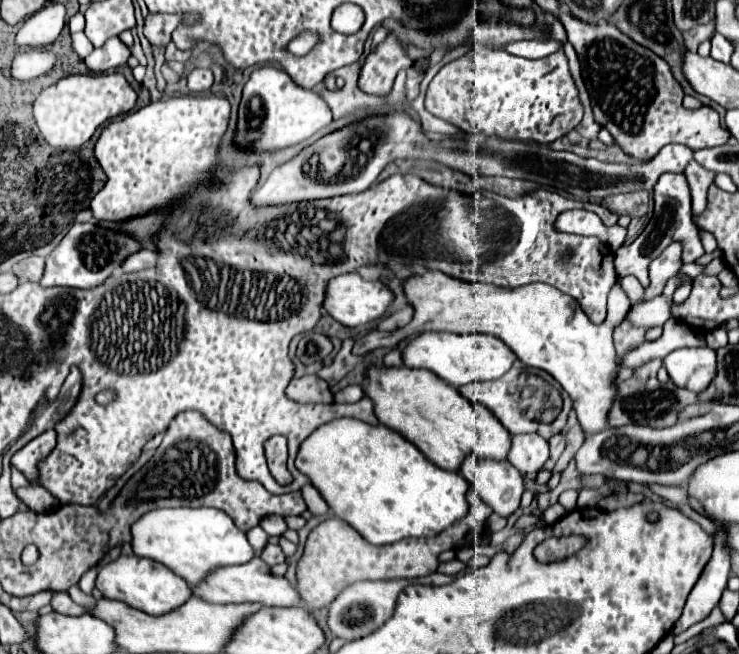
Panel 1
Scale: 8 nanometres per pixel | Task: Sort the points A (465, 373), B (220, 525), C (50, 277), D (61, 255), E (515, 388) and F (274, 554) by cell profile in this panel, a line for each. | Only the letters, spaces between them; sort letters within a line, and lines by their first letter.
A
B
C D
E
F

